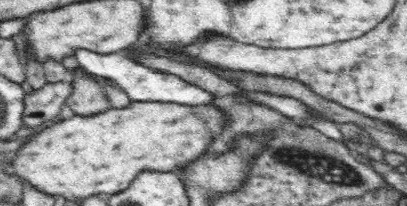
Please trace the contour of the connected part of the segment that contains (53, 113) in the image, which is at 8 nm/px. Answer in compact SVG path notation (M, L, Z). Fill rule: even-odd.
M71 81L47 82L37 91L27 89L21 129L26 132L58 118L63 109L66 108L66 100L71 95L71 91Z

